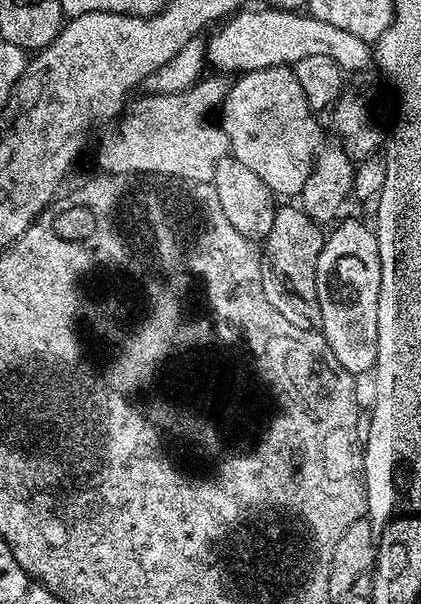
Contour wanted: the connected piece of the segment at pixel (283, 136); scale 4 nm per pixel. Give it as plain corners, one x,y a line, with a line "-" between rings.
280,66
272,68
262,68
257,71
246,71
239,76
237,83
233,82
228,89
228,96
225,97
222,104
222,126
224,132
228,134
228,146
230,148
230,155
233,160
242,165
246,165
246,169
250,169
250,173
258,173
258,177
272,190
273,196
280,197
280,195
292,195
292,197
299,196
302,185
306,185
306,177
310,177
312,166
316,160
316,154
320,152
322,146
322,138
320,139
320,123
316,120
317,112
313,110
312,106
308,104
307,95
304,92
305,84
300,83
300,79
294,73
295,70
291,66

